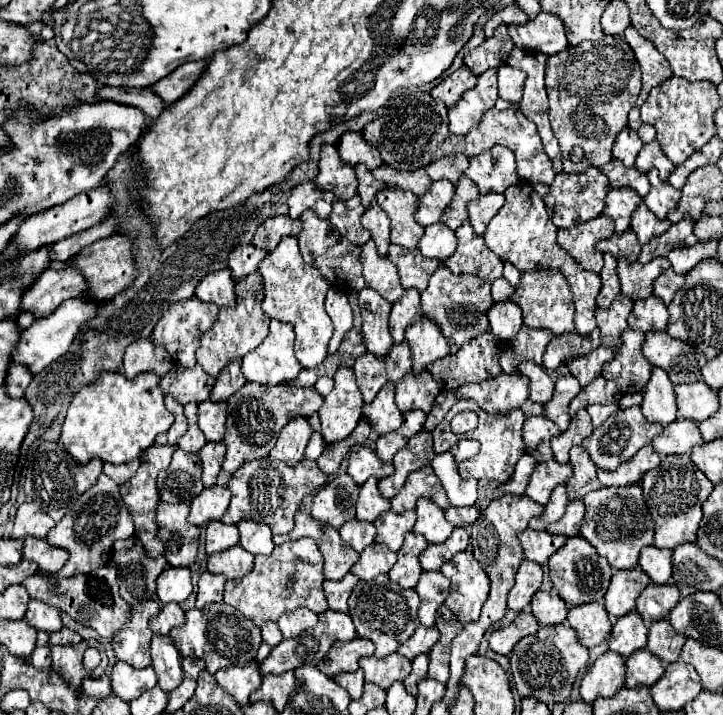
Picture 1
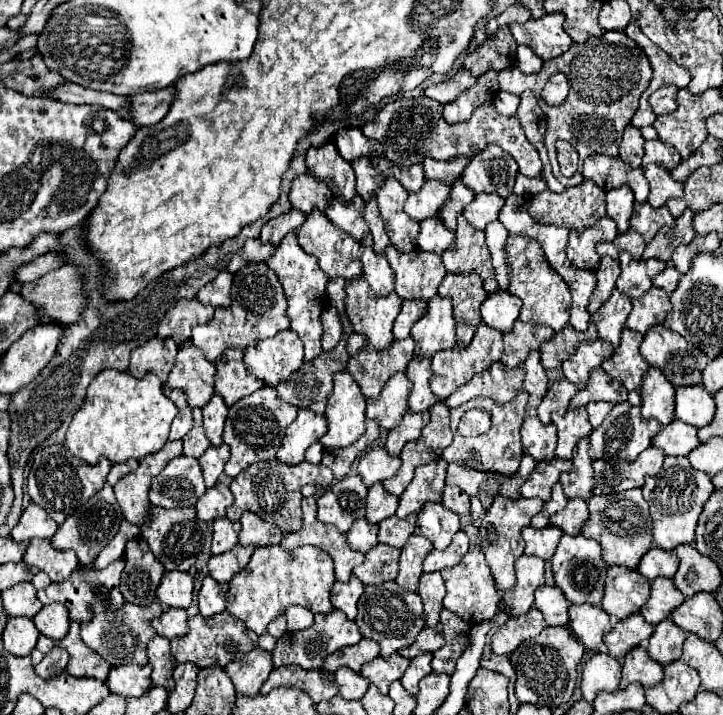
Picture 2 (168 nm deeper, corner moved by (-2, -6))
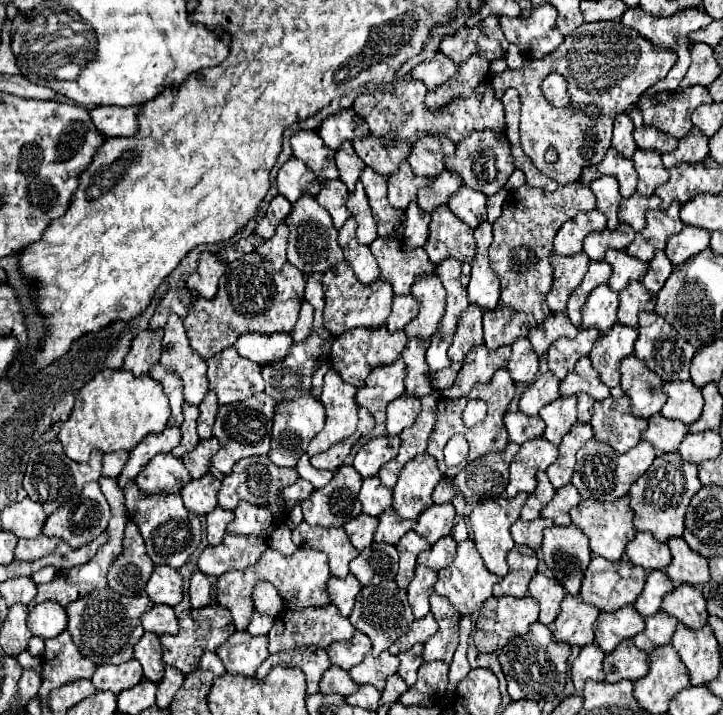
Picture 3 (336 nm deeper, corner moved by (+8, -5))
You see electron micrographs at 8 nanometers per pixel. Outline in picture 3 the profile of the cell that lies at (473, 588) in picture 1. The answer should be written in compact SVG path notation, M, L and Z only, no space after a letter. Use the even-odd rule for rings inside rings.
M466 539L462 543L458 543L458 553L452 561L452 565L444 567L438 571L438 581L434 585L434 591L442 597L446 597L462 615L464 613L474 613L480 609L480 605L492 595L492 587L494 583L498 583L500 577L496 577L494 573L490 573L476 549L476 543L472 539Z

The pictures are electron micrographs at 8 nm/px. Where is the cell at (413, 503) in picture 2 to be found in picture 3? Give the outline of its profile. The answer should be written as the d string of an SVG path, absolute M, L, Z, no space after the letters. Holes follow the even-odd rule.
M428 453L412 457L400 471L394 487L394 509L400 517L416 521L432 505L432 491L442 479L436 459Z

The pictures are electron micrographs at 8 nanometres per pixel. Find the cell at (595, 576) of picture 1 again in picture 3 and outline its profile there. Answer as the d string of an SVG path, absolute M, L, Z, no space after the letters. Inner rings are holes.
M572 523L566 527L552 525L550 529L544 529L542 551L552 577L564 585L566 593L578 595L580 581L590 563L588 539L582 529Z

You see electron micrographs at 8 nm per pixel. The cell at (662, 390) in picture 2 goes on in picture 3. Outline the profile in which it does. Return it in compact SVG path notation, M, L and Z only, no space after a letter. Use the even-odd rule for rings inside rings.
M634 355L620 361L620 387L624 395L628 395L630 409L636 417L648 419L650 415L658 413L666 403L660 377Z

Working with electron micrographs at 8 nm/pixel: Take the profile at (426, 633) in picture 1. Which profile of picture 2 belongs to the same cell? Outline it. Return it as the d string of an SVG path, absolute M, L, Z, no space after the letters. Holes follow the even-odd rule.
M436 626L436 628L424 628L424 630L418 634L418 638L416 638L416 642L414 642L412 646L400 650L400 656L412 660L412 658L416 658L418 654L436 652L436 650L440 650L442 646L444 646L442 628L440 628L440 626Z

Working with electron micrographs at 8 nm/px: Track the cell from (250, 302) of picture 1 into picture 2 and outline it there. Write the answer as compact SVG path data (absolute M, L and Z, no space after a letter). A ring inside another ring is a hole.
M252 262L234 274L232 306L216 308L214 318L210 322L194 326L192 344L202 350L208 362L214 364L224 350L228 348L246 350L250 346L256 346L264 338L276 336L280 330L286 330L286 328L288 328L286 296L278 278L264 262L258 262L258 264Z

